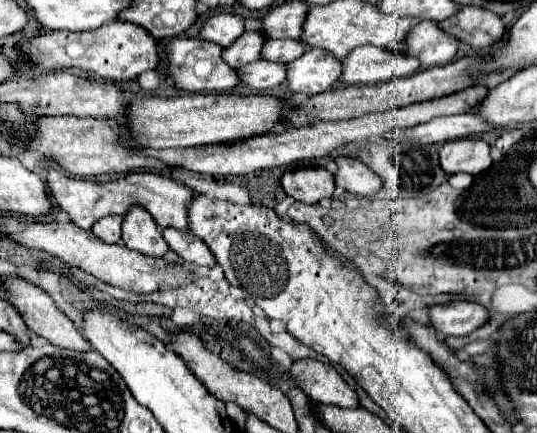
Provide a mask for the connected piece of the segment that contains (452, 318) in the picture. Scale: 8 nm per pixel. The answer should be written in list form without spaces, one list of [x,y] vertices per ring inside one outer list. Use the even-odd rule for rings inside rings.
[[[452,300],[428,308],[428,326],[432,326],[438,338],[464,336],[474,332],[486,322],[486,308],[476,302]]]

